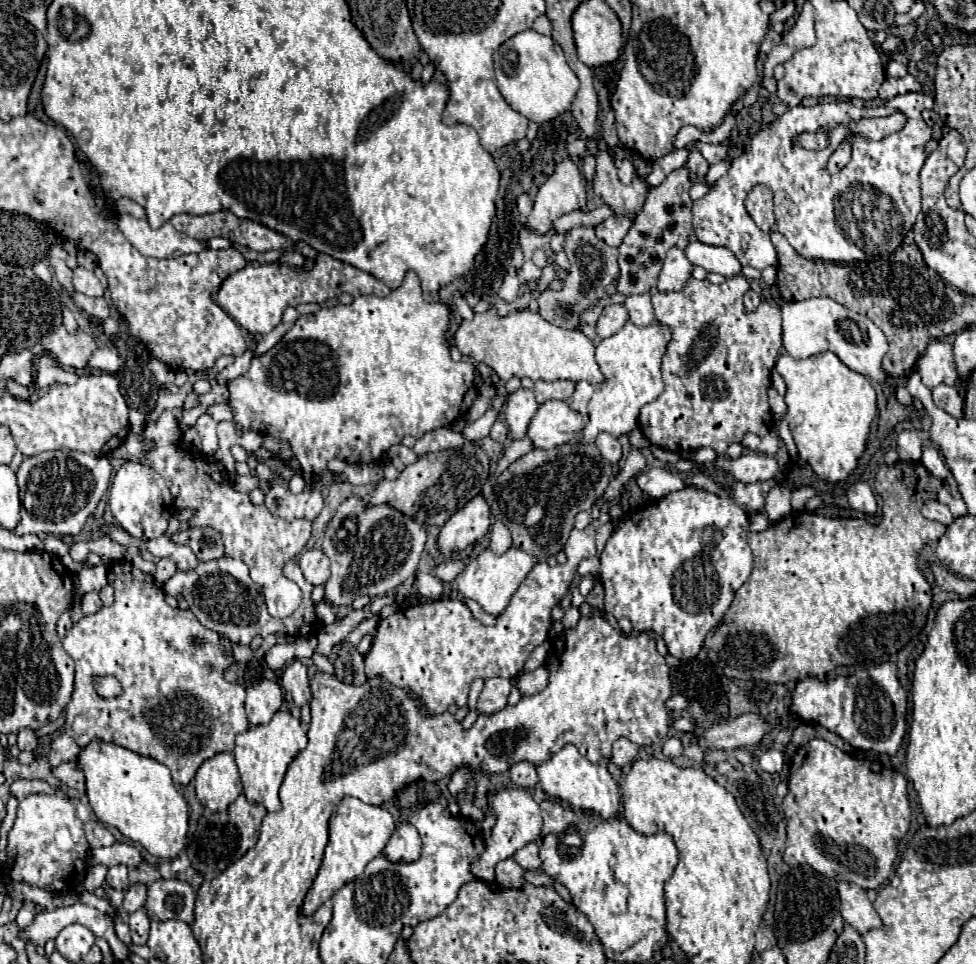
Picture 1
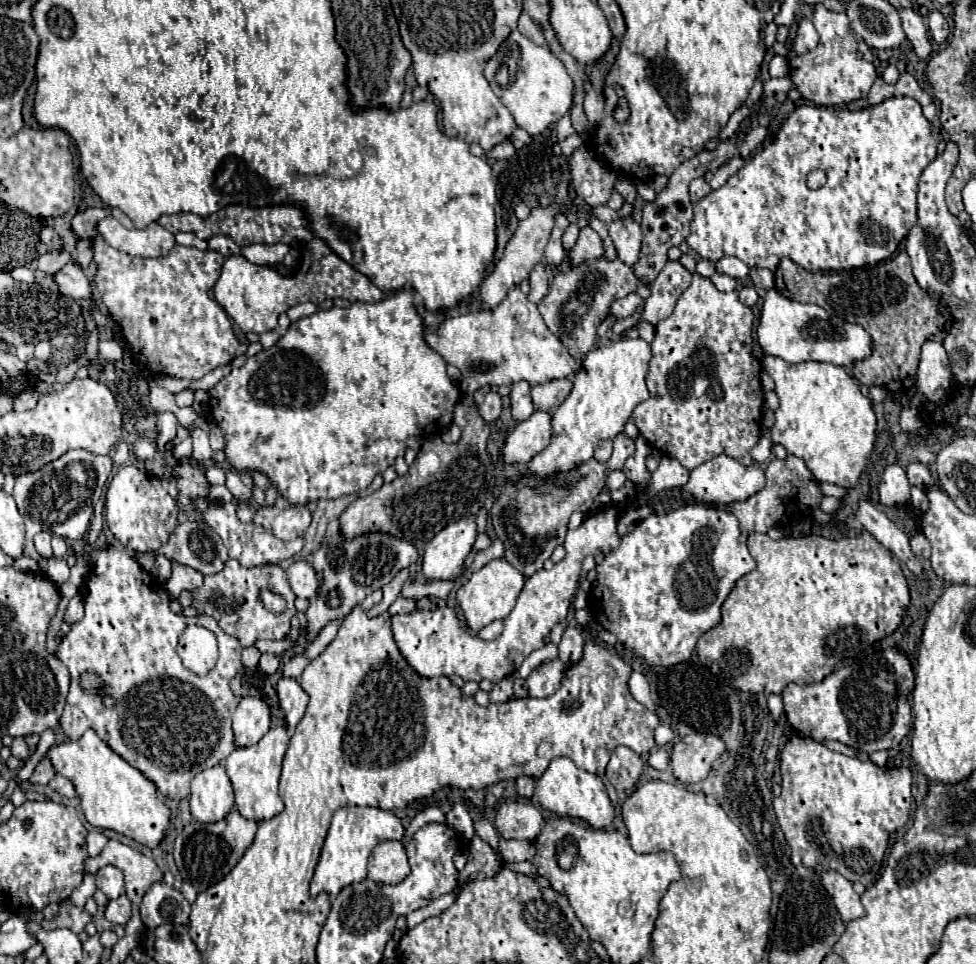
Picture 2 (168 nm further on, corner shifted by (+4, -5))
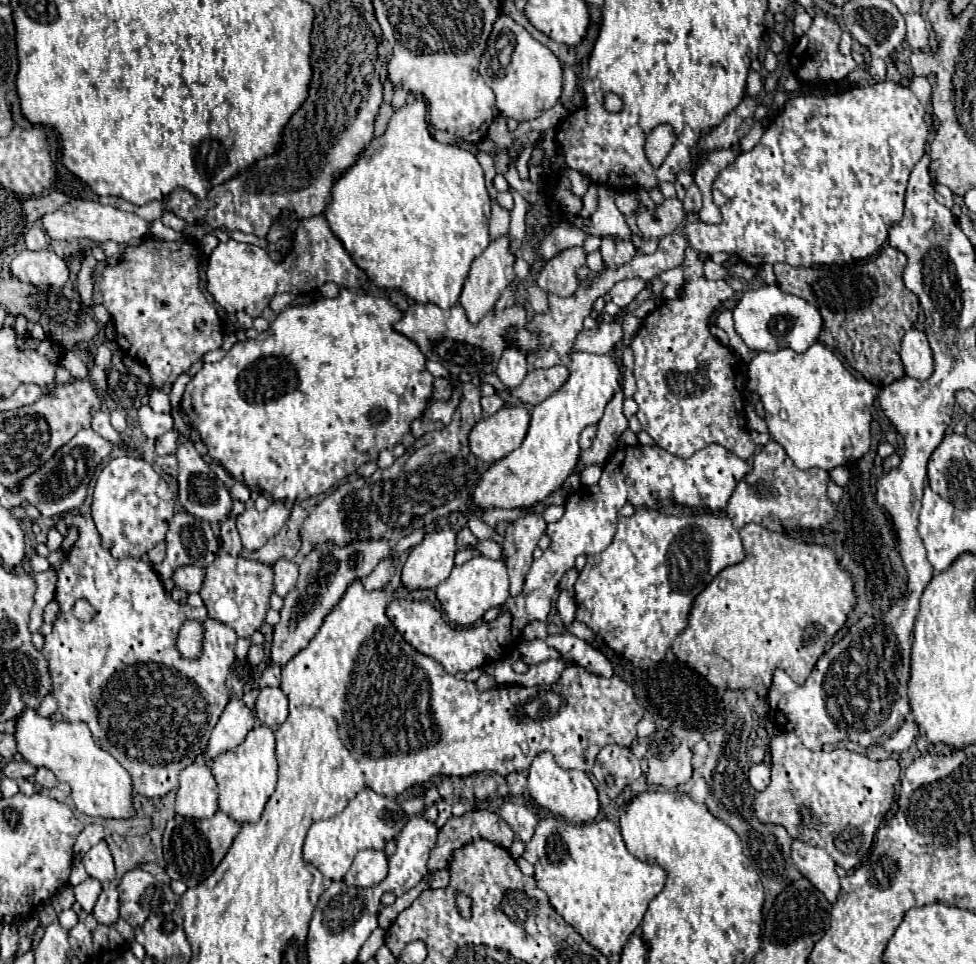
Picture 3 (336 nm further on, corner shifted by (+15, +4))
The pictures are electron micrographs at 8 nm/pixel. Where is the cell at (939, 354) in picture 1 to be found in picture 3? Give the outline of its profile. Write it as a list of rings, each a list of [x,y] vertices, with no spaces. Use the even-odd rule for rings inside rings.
[[[911,328],[901,342],[901,360],[905,366],[905,374],[915,380],[927,380],[935,366],[933,366],[933,350],[927,342],[925,332]]]

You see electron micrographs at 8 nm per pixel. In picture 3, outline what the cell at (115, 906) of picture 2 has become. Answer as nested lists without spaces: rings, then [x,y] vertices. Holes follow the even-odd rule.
[[[111,886],[107,890],[103,890],[97,898],[97,904],[93,908],[93,916],[97,918],[99,924],[115,924],[119,918],[119,894],[117,888]]]

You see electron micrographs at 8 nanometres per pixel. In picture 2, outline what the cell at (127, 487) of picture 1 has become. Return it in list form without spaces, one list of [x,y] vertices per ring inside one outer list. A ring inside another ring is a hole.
[[[136,465],[120,467],[108,487],[104,519],[112,535],[130,551],[142,555],[160,549],[178,525],[178,505],[162,487],[162,481]]]

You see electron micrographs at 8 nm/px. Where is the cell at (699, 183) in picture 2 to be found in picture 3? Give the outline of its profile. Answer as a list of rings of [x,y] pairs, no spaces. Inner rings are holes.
[[[695,182],[687,188],[687,194],[683,198],[683,208],[685,208],[685,212],[699,212],[701,210],[701,192]]]

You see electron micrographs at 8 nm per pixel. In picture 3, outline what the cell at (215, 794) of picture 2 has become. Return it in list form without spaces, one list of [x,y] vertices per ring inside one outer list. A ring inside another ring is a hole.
[[[193,762],[179,774],[175,810],[187,818],[211,818],[217,812],[217,782],[207,764]]]

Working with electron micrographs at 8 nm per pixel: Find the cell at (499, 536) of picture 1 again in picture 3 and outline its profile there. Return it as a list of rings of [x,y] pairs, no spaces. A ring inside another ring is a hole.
[[[479,540],[477,542],[477,550],[487,556],[487,558],[493,558],[493,560],[499,560],[503,556],[503,550],[501,546],[495,542],[495,540]]]

